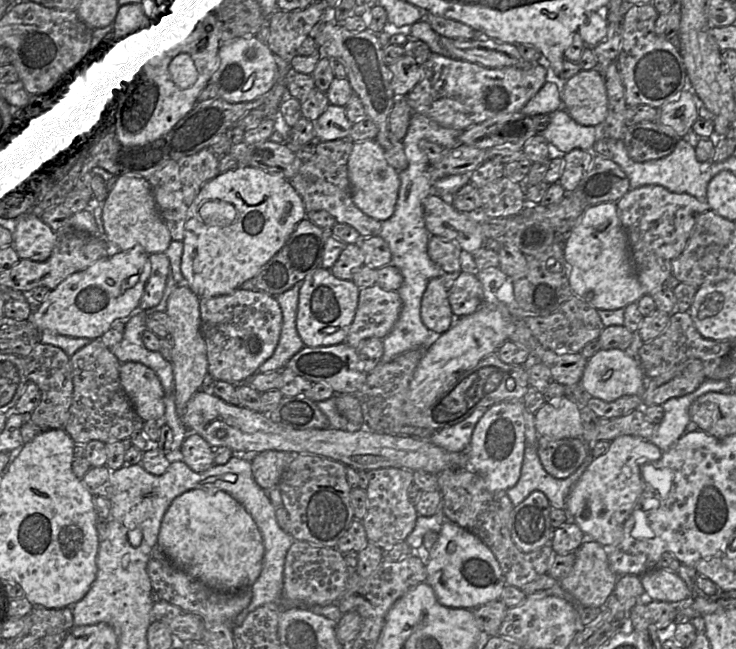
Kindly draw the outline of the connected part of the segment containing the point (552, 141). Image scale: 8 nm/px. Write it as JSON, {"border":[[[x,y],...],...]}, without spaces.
{"border":[[[564,108],[550,114],[550,123],[540,134],[555,154],[563,156],[575,148],[592,151],[594,143],[604,138],[602,123],[596,126],[581,125]]]}

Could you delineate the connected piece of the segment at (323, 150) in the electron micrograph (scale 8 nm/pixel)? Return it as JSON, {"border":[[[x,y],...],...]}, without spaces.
{"border":[[[349,135],[320,141],[314,155],[309,160],[303,161],[297,174],[290,179],[290,183],[301,196],[307,212],[325,210],[334,216],[337,222],[354,227],[362,238],[378,236],[381,231],[381,222],[366,215],[352,201],[348,159],[353,145],[354,141]]]}

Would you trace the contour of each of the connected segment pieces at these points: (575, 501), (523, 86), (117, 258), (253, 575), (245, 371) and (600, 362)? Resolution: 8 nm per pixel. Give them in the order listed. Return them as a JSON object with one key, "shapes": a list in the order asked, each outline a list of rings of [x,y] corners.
{"shapes":[[[[622,435],[613,439],[608,451],[594,459],[572,487],[566,500],[566,511],[571,521],[603,547],[618,544],[623,536],[624,522],[639,500],[643,483],[646,483],[641,476],[640,467],[645,463],[657,461],[662,454],[656,445],[641,437]]],[[[430,51],[428,59],[420,65],[419,81],[407,94],[407,100],[414,112],[421,113],[441,126],[463,131],[498,115],[521,112],[550,78],[549,70],[542,61],[528,63],[527,66],[507,66],[487,68],[478,63],[454,59]]],[[[140,245],[98,259],[86,269],[75,272],[51,289],[27,318],[38,330],[49,330],[70,337],[100,338],[112,323],[138,307],[150,276],[149,254]]],[[[193,489],[176,497],[162,519],[157,545],[177,568],[221,591],[250,588],[263,568],[265,549],[257,524],[241,503],[221,490]]],[[[236,289],[234,292],[199,298],[201,333],[206,345],[208,374],[235,386],[245,384],[259,366],[270,358],[278,344],[282,311],[275,296],[263,291]]],[[[600,349],[587,360],[580,383],[593,398],[612,402],[622,396],[642,395],[647,380],[637,358],[630,352]]]]}

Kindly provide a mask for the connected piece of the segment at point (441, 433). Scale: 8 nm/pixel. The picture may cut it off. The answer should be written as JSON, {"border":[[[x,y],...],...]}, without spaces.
{"border":[[[479,407],[461,422],[433,432],[430,441],[448,452],[466,452],[471,442],[477,422],[488,407]]]}

